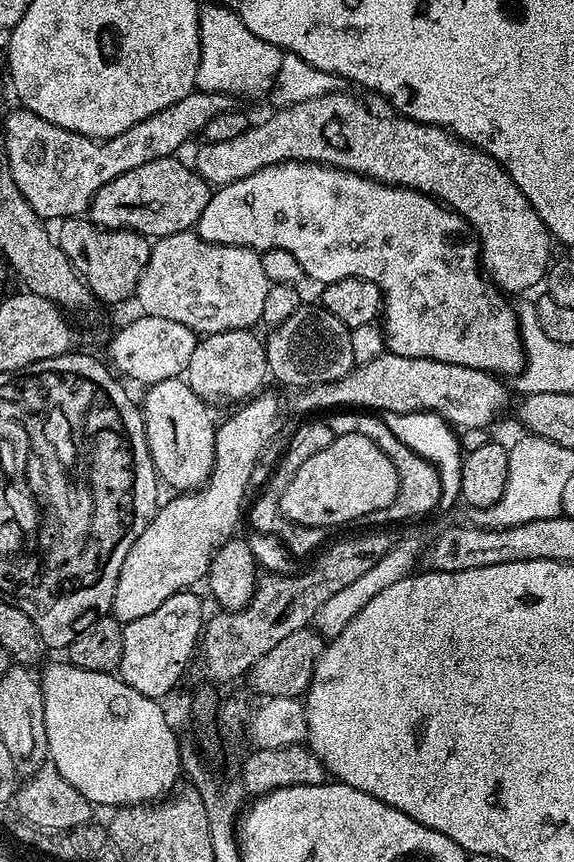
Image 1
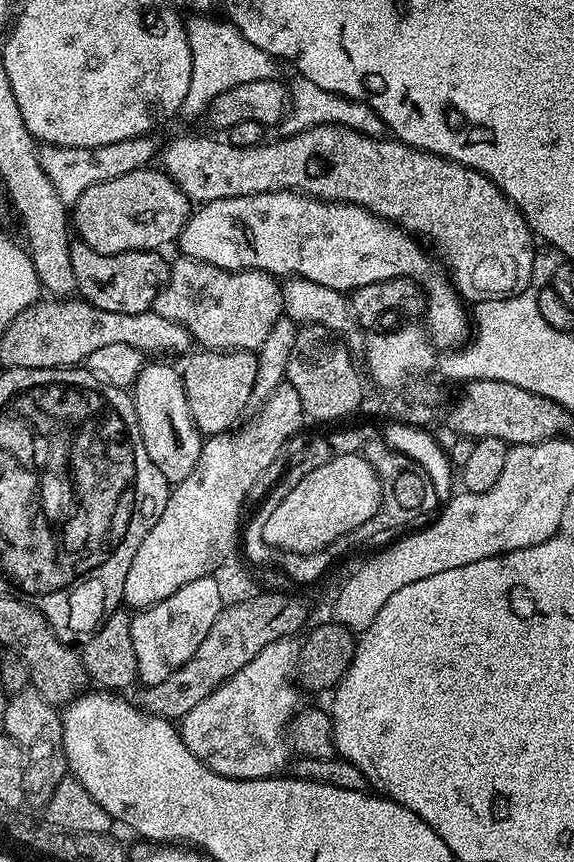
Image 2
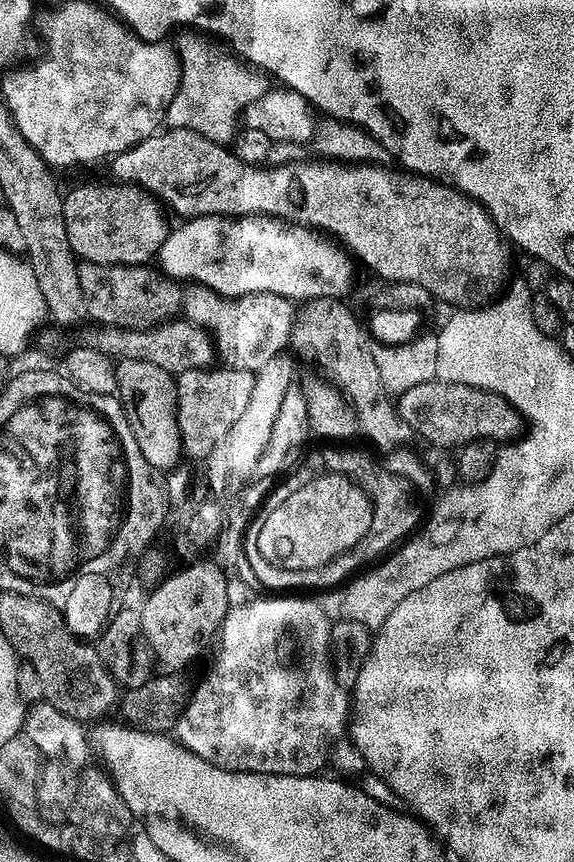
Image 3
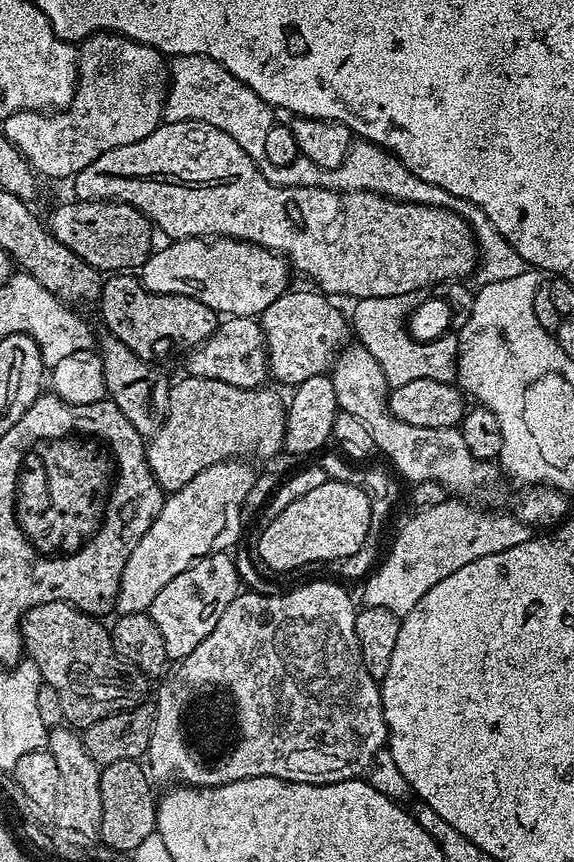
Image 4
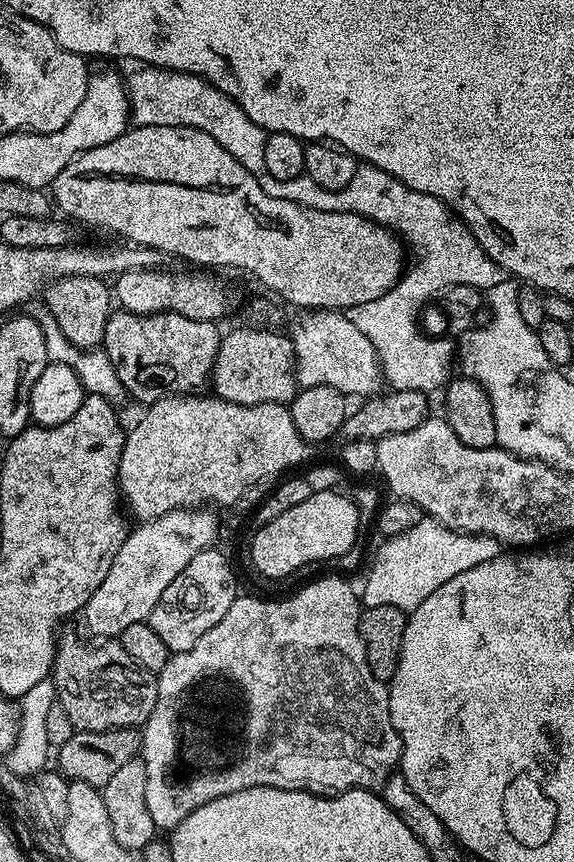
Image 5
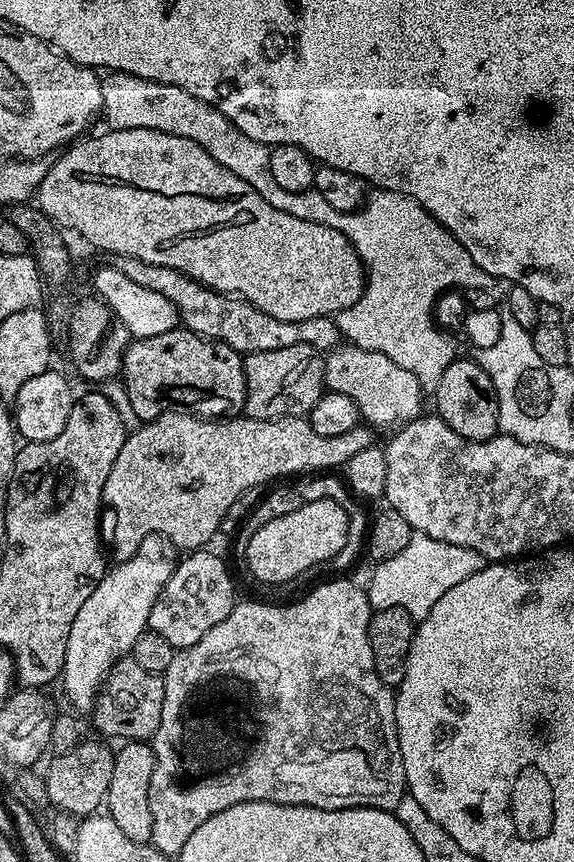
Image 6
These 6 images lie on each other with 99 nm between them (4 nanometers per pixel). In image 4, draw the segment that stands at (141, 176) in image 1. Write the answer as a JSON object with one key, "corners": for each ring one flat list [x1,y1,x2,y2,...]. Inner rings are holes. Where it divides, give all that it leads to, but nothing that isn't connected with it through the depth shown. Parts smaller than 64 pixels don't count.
{"corners":[[77,200,72,204,60,204,52,213,46,216,46,227,52,237,62,246,66,246,78,258,82,258,101,274,120,274,125,270,138,270,148,261,154,251,152,232,154,225,147,216,144,216,134,206,123,204,120,200]]}

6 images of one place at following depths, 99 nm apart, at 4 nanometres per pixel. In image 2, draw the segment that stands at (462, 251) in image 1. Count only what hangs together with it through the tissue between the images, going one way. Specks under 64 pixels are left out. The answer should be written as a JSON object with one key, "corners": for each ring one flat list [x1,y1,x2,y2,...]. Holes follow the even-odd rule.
{"corners":[[259,192,258,194,250,194,249,196,235,196,234,198,222,198,221,200,210,200,199,205,200,208,189,215,186,226,180,231,178,237,178,245,185,257,190,260,204,260,208,264,213,264,219,268,224,268,227,272,239,272,241,270,259,270,267,272,277,278,288,278,293,274,303,276,304,279,310,282,318,282,322,286,330,286,331,288,338,288,341,290,351,290,354,288,361,288,370,282,378,282,379,280,389,280,395,276,404,276,408,280,414,280,421,288,424,289,424,299,426,307,423,309,422,317,423,323,426,325,428,338,440,350,455,350,465,343,470,336,470,312,466,307,465,301,462,299,459,292,456,291,456,285,452,283,451,279,446,275,445,269,440,268,431,260,430,257,424,253,424,248,419,239,413,233,407,232,400,225,392,223,390,220,384,220,380,216,376,216,372,212,367,212,359,204,345,204,335,200,318,200,310,196,305,196,299,192]]}

